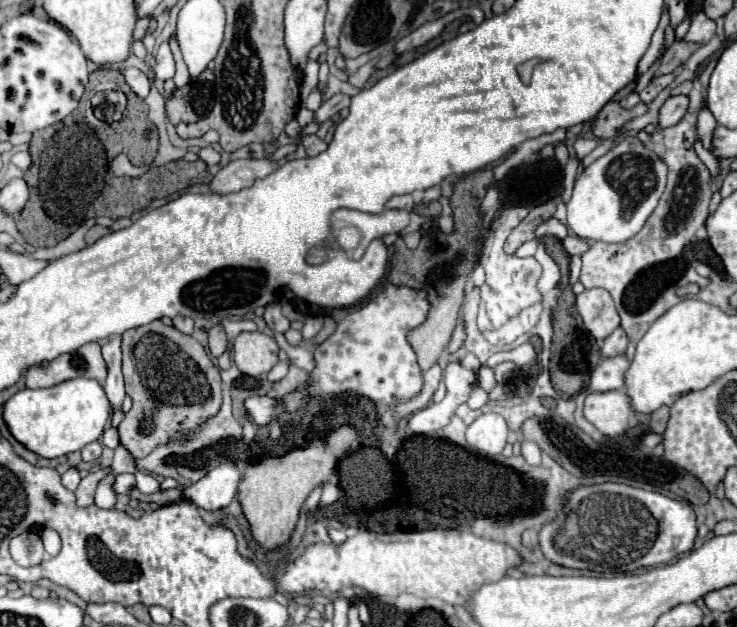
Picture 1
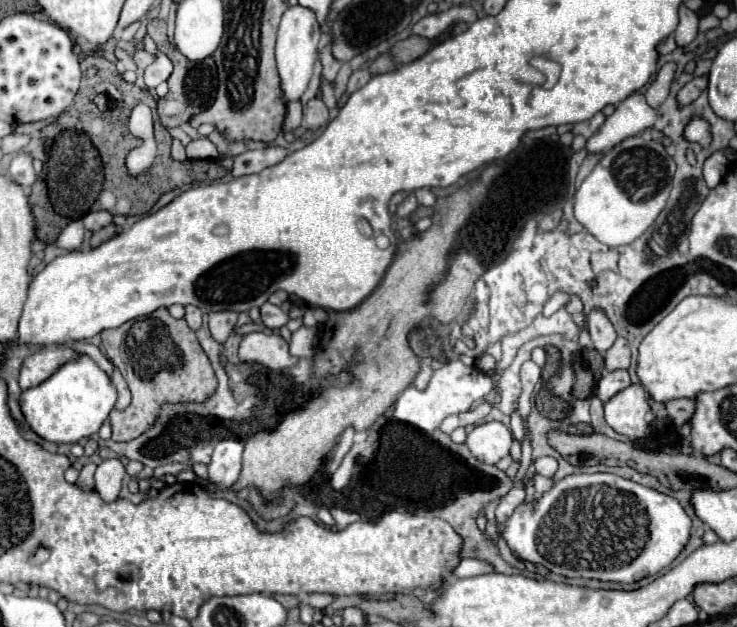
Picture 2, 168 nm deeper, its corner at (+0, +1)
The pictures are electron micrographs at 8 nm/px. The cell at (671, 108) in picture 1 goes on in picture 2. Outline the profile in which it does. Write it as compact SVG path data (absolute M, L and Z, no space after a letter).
M694 77L690 83L686 83L686 85L678 91L678 95L676 95L678 105L684 107L684 105L692 103L692 101L706 89L706 85L708 85L708 79L706 79L706 77Z

